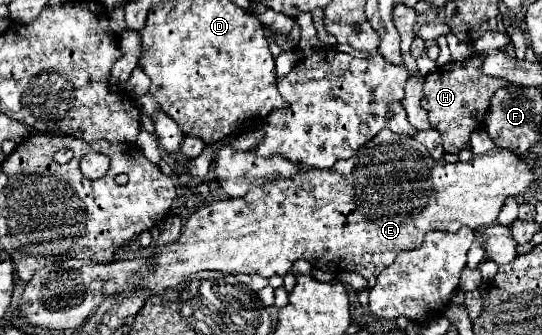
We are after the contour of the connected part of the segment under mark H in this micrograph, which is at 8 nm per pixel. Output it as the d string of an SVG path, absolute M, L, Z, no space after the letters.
M472 54L466 60L452 60L436 68L424 80L424 96L422 108L428 112L430 124L442 134L444 150L450 154L458 154L464 148L470 148L470 134L484 126L484 116L490 108L490 100L498 88L510 86L502 78L494 78L484 74L482 62L484 54Z

